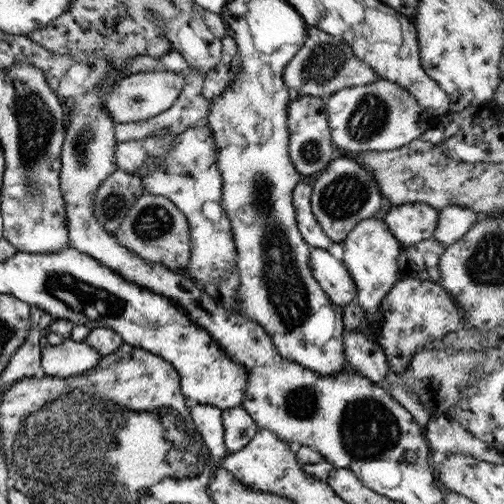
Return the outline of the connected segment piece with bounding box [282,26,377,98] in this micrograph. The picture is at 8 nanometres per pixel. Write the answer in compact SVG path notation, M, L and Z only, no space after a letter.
M306 27L305 38L298 51L289 59L282 72L282 81L293 88L297 95L326 98L330 94L350 86L359 86L377 80L377 74L361 62L346 43L325 34L315 27Z

